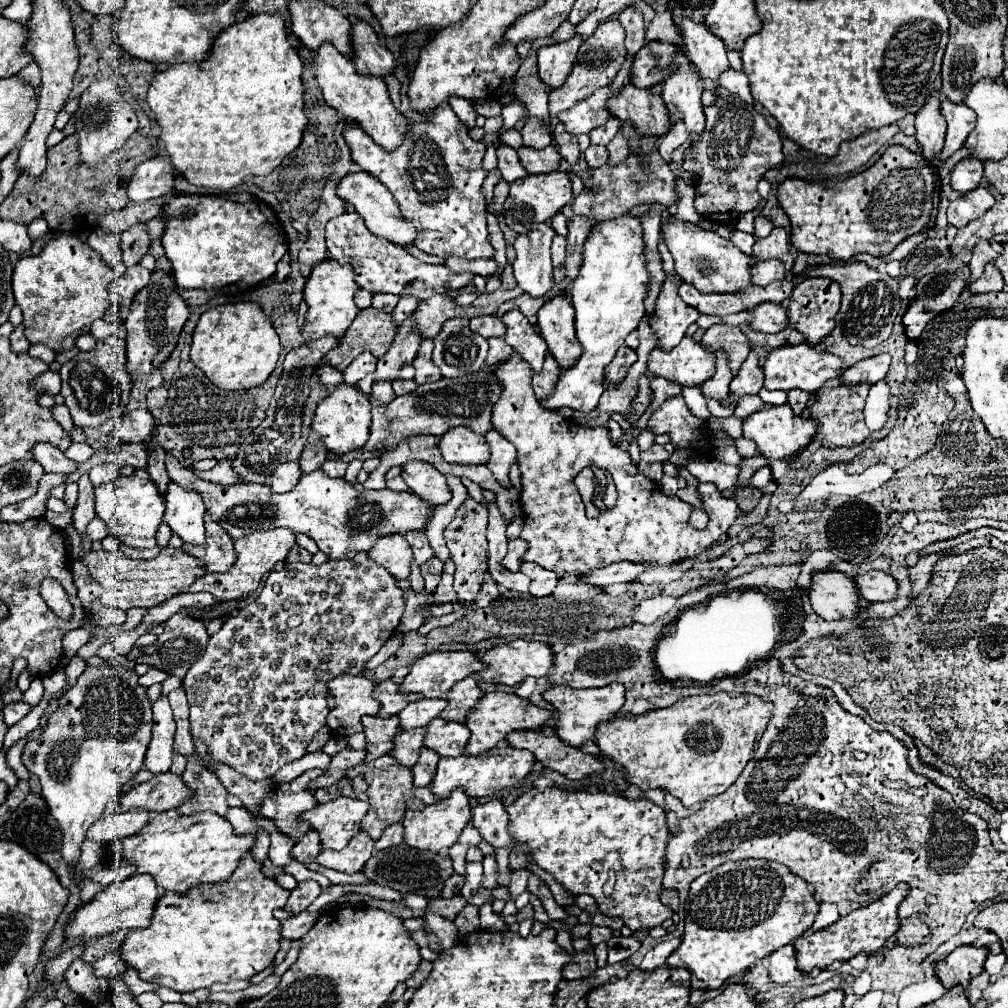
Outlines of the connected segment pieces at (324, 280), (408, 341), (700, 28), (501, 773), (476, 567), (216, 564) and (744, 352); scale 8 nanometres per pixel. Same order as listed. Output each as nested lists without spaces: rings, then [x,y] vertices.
[[[326,258],[324,262],[316,264],[316,268],[312,268],[312,274],[308,276],[304,286],[304,300],[308,304],[308,312],[306,322],[302,326],[302,336],[306,338],[306,342],[322,338],[326,334],[334,334],[336,338],[344,336],[344,332],[360,312],[360,308],[354,304],[356,288],[358,286],[354,282],[354,272],[348,264],[340,264],[332,258]]]
[[[408,320],[400,324],[400,330],[392,342],[392,348],[378,360],[378,368],[374,372],[376,380],[388,380],[394,382],[398,378],[398,372],[412,364],[416,358],[416,352],[420,348],[420,334],[410,326]]]
[[[682,16],[678,34],[688,60],[698,68],[702,78],[716,80],[724,68],[730,68],[724,42],[718,36],[712,36],[704,22],[694,22],[692,18]]]
[[[496,746],[484,754],[462,754],[456,758],[440,758],[438,772],[432,780],[432,792],[438,798],[446,798],[454,788],[462,788],[472,798],[490,798],[502,788],[510,788],[520,782],[532,770],[536,758],[528,750],[516,750],[512,746]]]
[[[466,498],[466,502],[456,510],[454,520],[448,524],[448,528],[444,530],[444,540],[446,546],[452,554],[452,560],[456,564],[456,572],[454,572],[454,590],[458,594],[456,606],[464,608],[470,606],[482,586],[482,578],[486,572],[486,556],[488,556],[488,544],[486,544],[486,528],[488,528],[488,510],[486,506],[478,504],[472,498]]]
[[[206,514],[206,532],[208,532],[206,546],[184,544],[182,550],[202,560],[206,572],[226,572],[236,560],[234,540],[230,540],[230,536],[208,514]]]
[[[726,322],[710,326],[702,338],[702,344],[712,352],[716,352],[718,348],[726,348],[726,352],[730,354],[730,368],[734,376],[752,350],[752,342],[748,340],[748,336],[738,326],[730,326]]]

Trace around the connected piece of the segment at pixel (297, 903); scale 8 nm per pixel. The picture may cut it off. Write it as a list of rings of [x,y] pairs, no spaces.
[[[304,880],[304,882],[298,882],[298,886],[290,892],[290,898],[284,906],[284,910],[292,912],[292,914],[298,914],[298,912],[304,912],[318,896],[320,896],[322,888],[316,880]]]

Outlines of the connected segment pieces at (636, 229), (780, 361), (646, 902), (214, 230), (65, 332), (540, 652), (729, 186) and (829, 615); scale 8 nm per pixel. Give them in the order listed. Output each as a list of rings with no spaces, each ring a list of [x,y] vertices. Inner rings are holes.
[[[620,216],[598,222],[584,244],[584,262],[574,280],[570,298],[576,308],[576,334],[582,346],[578,362],[562,368],[556,388],[540,400],[544,408],[572,408],[590,412],[604,392],[604,368],[612,362],[616,350],[624,346],[626,336],[638,328],[644,316],[644,296],[650,274],[644,268],[644,242],[638,218]]]
[[[796,344],[796,346],[780,346],[772,350],[764,362],[764,388],[768,390],[792,390],[800,388],[804,392],[816,392],[820,386],[824,386],[828,380],[836,378],[840,374],[842,360],[830,352],[820,352],[816,348],[810,348],[808,344]]]
[[[530,788],[528,792],[524,792],[520,798],[516,798],[510,806],[508,806],[508,814],[510,814],[510,832],[512,836],[518,840],[518,842],[526,842],[530,846],[530,852],[534,856],[534,862],[546,870],[548,874],[554,876],[554,880],[558,884],[562,884],[564,890],[568,890],[574,896],[581,894],[590,894],[594,896],[594,900],[598,900],[598,910],[606,916],[618,916],[624,920],[624,924],[630,928],[630,930],[648,930],[648,928],[654,928],[654,926],[660,926],[666,918],[672,918],[672,908],[662,904],[660,902],[660,892],[664,890],[664,884],[662,884],[662,878],[664,878],[664,862],[666,862],[666,846],[668,846],[668,840],[670,840],[670,830],[668,830],[668,824],[666,824],[666,812],[652,804],[650,800],[646,798],[636,798],[636,800],[628,800],[626,796],[622,794],[616,794],[616,792],[566,792],[562,788],[544,788],[544,790],[538,790],[538,788]],[[610,874],[614,874],[616,882],[614,882],[614,890],[610,896],[606,896],[602,892],[604,884],[608,882]]]
[[[176,194],[162,208],[162,214],[166,224],[162,234],[162,248],[172,264],[172,276],[178,288],[220,290],[222,286],[236,282],[258,284],[276,272],[276,264],[286,252],[282,236],[274,232],[266,216],[260,212],[257,202],[240,204],[216,195]]]
[[[58,234],[42,248],[38,256],[20,258],[12,276],[12,292],[16,304],[22,308],[22,324],[26,328],[26,338],[30,340],[30,344],[44,344],[54,352],[74,348],[76,336],[90,332],[90,324],[98,318],[104,318],[104,312],[108,308],[108,284],[112,280],[114,272],[108,268],[102,256],[72,234]]]
[[[514,640],[504,646],[494,646],[480,658],[486,668],[480,672],[484,682],[516,686],[526,676],[548,676],[554,664],[554,652],[544,642]]]
[[[720,92],[716,102],[704,108],[704,114],[706,128],[692,152],[684,154],[684,170],[694,172],[698,178],[694,206],[710,220],[736,222],[736,214],[758,206],[760,194],[756,184],[764,172],[784,162],[782,138],[756,106],[744,104],[744,100],[730,92]]]
[[[834,570],[814,574],[810,586],[810,602],[814,612],[824,620],[852,620],[862,612],[860,590],[856,588],[854,580]]]

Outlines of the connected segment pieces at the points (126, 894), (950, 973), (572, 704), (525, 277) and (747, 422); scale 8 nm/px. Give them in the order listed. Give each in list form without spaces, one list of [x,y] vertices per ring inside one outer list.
[[[134,874],[124,882],[112,884],[104,888],[100,894],[94,896],[86,906],[80,906],[72,918],[66,924],[66,938],[98,938],[116,930],[132,930],[132,928],[144,928],[152,920],[152,912],[156,908],[158,900],[158,886],[152,880],[152,876]]]
[[[958,946],[946,958],[936,962],[936,976],[946,988],[952,988],[964,980],[972,980],[974,976],[984,972],[984,960],[988,956],[988,948],[976,946]]]
[[[612,682],[604,688],[584,688],[584,690],[574,690],[570,686],[550,686],[548,690],[544,690],[542,696],[558,710],[556,734],[560,736],[560,740],[578,748],[594,738],[598,724],[614,718],[614,714],[624,706],[624,684]]]
[[[536,224],[530,232],[520,234],[514,242],[516,260],[514,276],[518,286],[534,298],[544,296],[552,290],[552,260],[550,244],[556,232],[546,224]]]
[[[788,404],[784,406],[766,406],[754,414],[750,414],[748,418],[744,418],[742,424],[742,436],[748,440],[754,440],[760,454],[766,460],[776,460],[776,458],[788,458],[796,452],[800,452],[804,446],[810,444],[812,434],[816,434],[816,422],[802,420],[800,416],[796,416],[792,412],[792,408]]]

